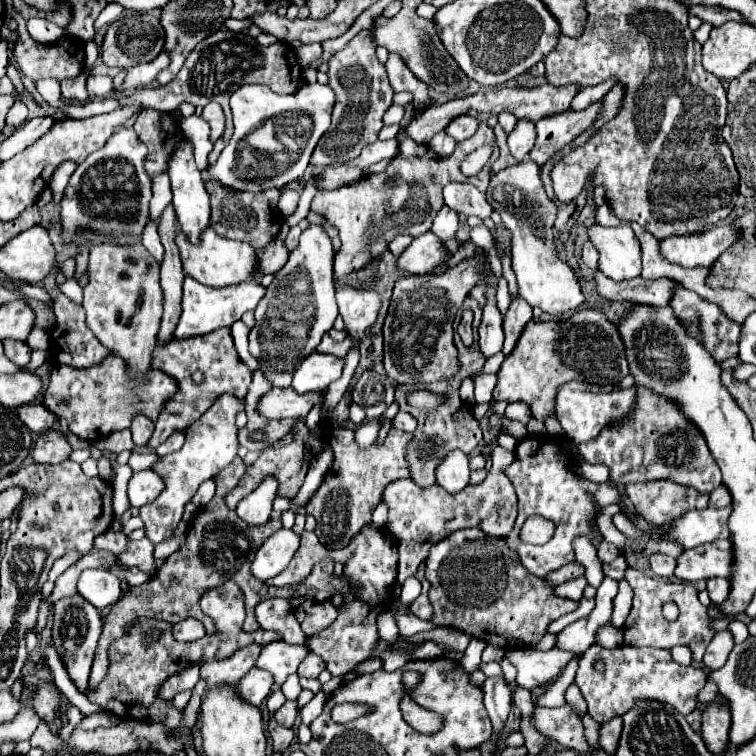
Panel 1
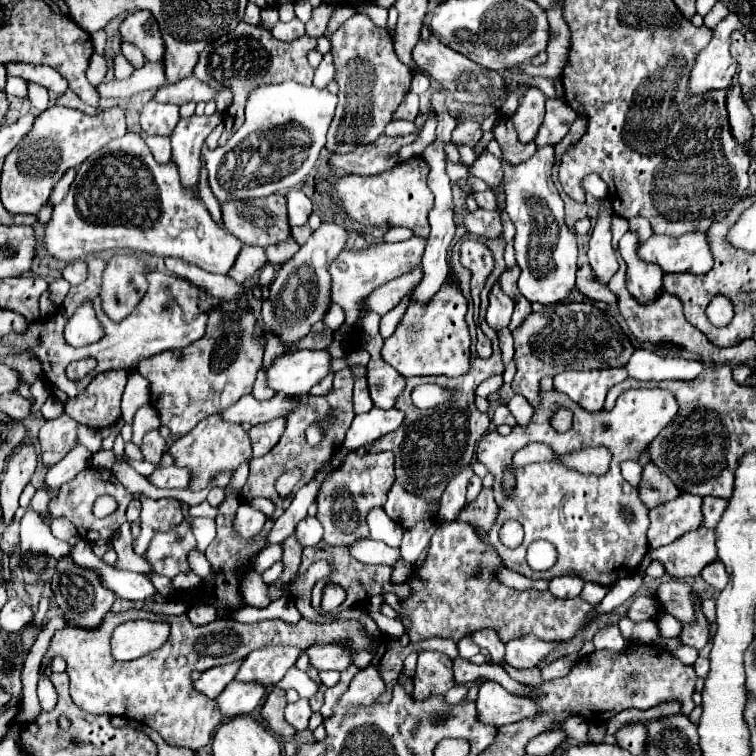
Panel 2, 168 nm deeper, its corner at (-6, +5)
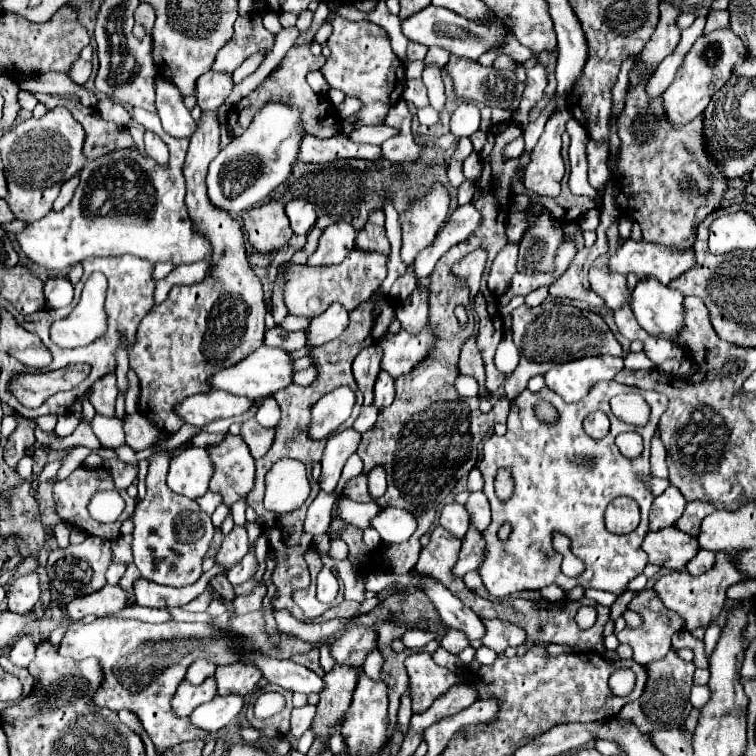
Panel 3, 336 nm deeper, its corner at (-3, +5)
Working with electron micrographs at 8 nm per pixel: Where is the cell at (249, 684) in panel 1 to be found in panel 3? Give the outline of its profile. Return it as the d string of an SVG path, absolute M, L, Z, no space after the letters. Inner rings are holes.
M225 695L225 697L213 697L209 703L203 703L197 707L189 721L193 727L203 729L207 733L215 733L223 729L243 707L243 697L239 695Z

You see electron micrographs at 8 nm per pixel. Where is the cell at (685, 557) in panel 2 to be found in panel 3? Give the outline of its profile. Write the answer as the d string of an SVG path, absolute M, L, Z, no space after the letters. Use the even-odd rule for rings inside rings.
M665 527L659 531L647 531L641 549L649 555L649 563L681 571L699 547L695 537L689 537L675 527Z

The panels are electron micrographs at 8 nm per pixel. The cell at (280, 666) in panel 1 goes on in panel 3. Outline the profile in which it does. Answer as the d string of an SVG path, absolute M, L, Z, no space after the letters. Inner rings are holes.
M241 663L221 665L215 671L217 695L241 695L253 693L257 689L257 681L261 673L255 667L241 667Z

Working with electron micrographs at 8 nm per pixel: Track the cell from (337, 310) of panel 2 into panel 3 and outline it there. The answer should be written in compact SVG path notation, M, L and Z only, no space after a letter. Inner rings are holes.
M287 314L287 317L281 323L281 327L287 331L295 332L299 329L306 329L311 319L307 317L295 317L294 315Z

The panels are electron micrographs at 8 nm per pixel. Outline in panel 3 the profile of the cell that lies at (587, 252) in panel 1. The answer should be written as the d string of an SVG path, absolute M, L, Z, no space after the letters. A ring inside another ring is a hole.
M601 255L593 263L593 271L589 271L589 281L593 291L605 299L605 305L615 311L625 307L631 301L631 293L627 289L627 279L623 275L609 275L607 269L609 255Z

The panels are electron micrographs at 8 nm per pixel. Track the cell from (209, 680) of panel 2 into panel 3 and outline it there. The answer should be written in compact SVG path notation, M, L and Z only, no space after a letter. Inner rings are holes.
M209 677L203 685L191 685L189 681L181 681L181 685L171 701L171 709L177 717L189 717L197 705L213 699L215 693L217 693L217 687L215 687L213 677Z

